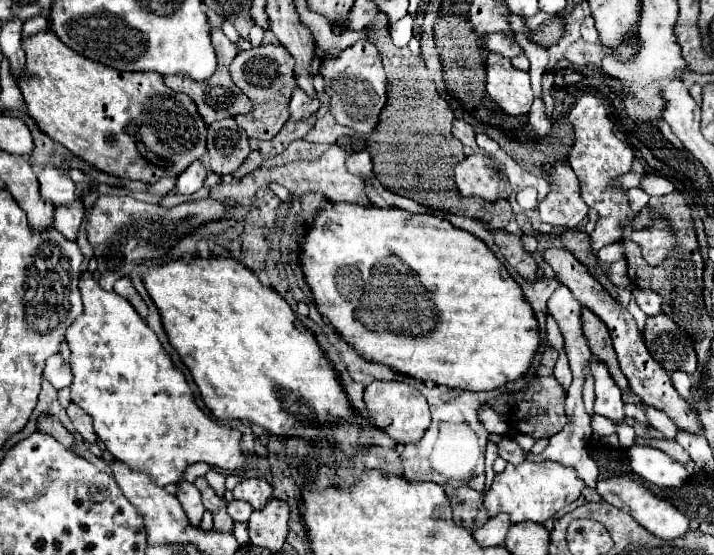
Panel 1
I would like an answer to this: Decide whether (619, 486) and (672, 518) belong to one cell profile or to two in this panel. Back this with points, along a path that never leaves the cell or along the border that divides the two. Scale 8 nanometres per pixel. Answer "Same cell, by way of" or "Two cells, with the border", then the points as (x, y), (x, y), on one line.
Same cell, by way of (637, 500), (648, 512)

